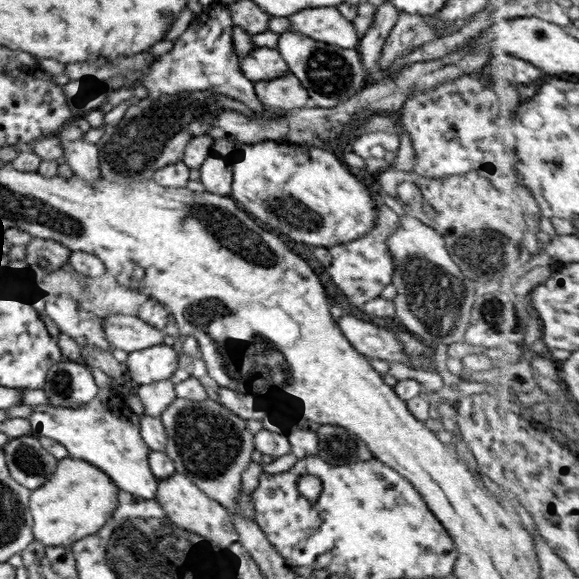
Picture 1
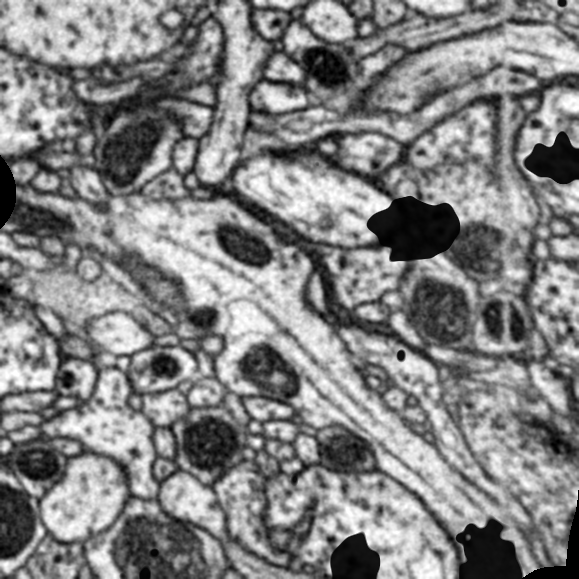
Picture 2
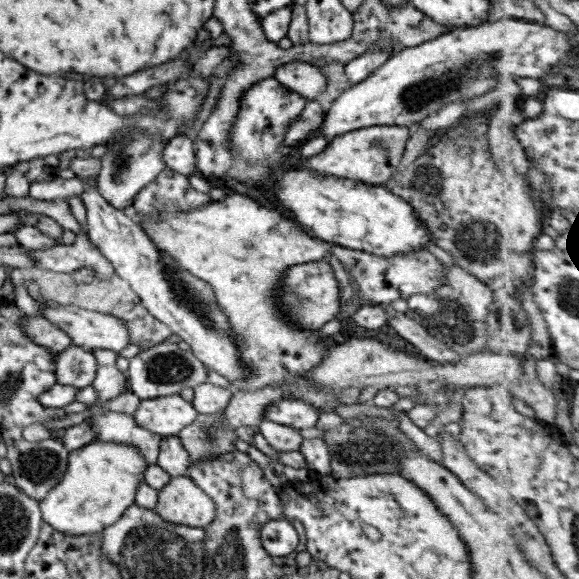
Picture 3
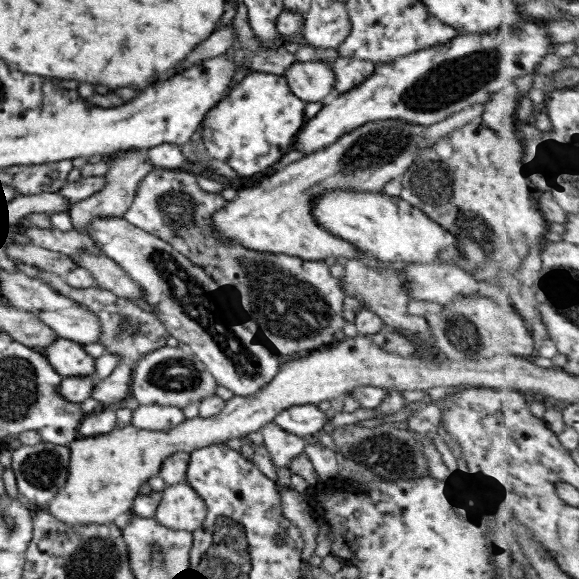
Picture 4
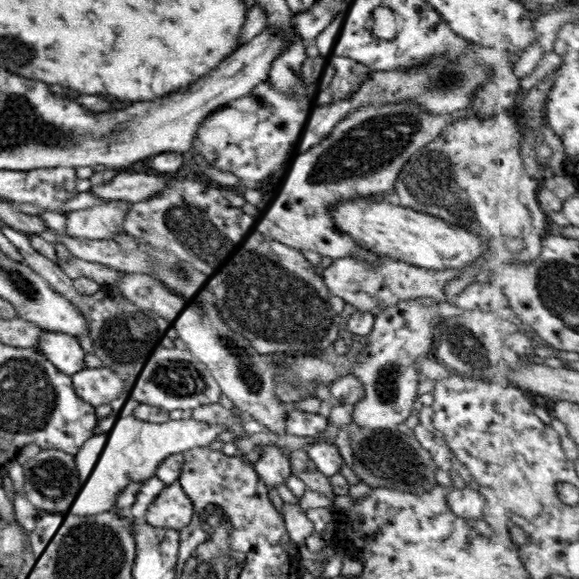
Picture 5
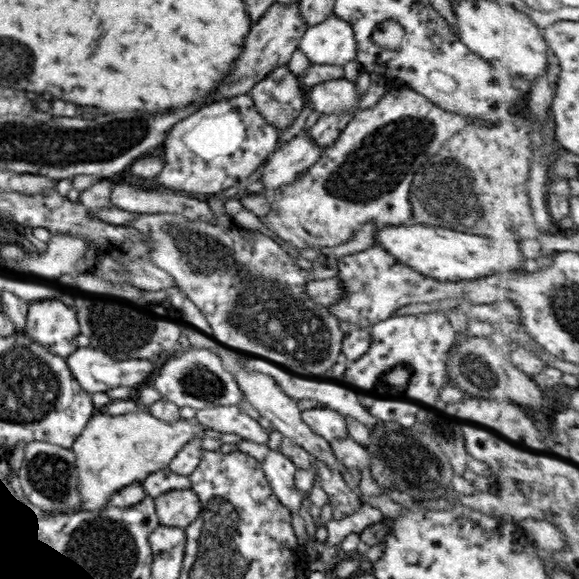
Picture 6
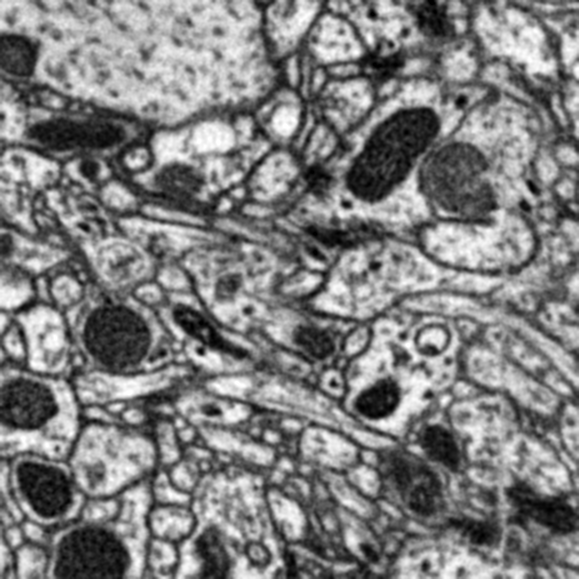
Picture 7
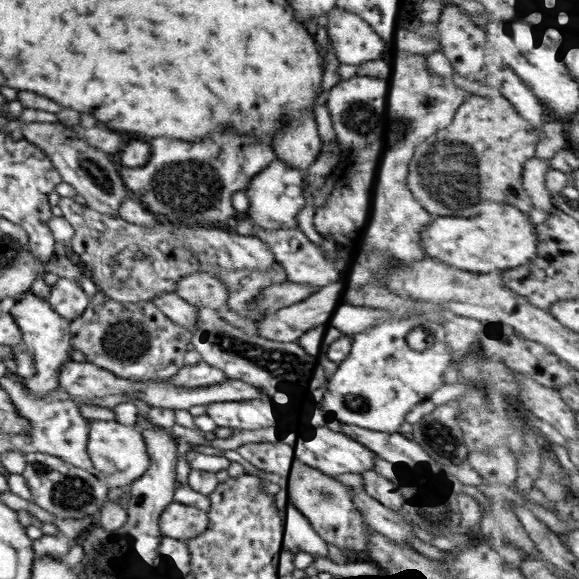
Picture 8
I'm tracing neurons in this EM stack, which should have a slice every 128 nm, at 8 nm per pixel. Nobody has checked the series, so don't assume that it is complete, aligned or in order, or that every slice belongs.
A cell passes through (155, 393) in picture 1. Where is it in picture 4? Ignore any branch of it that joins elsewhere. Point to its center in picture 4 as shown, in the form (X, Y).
(164, 418)

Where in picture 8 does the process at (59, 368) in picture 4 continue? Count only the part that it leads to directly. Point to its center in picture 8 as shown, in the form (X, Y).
(48, 337)

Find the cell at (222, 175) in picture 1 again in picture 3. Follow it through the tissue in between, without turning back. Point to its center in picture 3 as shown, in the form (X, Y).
(257, 58)

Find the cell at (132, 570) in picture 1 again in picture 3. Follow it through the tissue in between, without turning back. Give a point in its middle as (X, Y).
(163, 564)

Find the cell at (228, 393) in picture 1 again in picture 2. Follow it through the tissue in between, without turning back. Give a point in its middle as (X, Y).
(261, 409)

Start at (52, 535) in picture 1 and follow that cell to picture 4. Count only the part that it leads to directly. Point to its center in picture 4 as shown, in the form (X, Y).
(107, 472)

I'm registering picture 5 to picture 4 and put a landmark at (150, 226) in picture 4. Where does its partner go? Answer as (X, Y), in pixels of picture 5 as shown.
(160, 231)

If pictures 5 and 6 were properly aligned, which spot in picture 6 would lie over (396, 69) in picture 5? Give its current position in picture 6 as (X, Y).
(403, 80)

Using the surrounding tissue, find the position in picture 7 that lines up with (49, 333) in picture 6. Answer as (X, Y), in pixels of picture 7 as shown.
(46, 350)

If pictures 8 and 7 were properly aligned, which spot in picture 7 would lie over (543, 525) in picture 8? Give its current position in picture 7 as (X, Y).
(546, 527)

